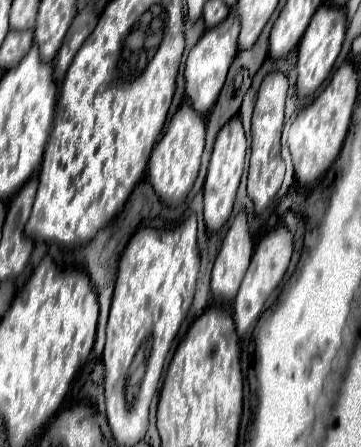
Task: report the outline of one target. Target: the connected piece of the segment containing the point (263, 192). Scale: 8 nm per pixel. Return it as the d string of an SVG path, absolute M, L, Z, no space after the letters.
M281 71L265 75L259 93L257 93L257 103L253 111L253 145L251 145L251 161L249 161L249 185L247 185L247 195L251 197L255 205L255 213L261 213L267 209L271 199L281 187L283 175L285 175L285 163L281 159L279 151L279 139L281 139L281 129L283 129L283 111L285 111L285 99L287 99L287 77Z

